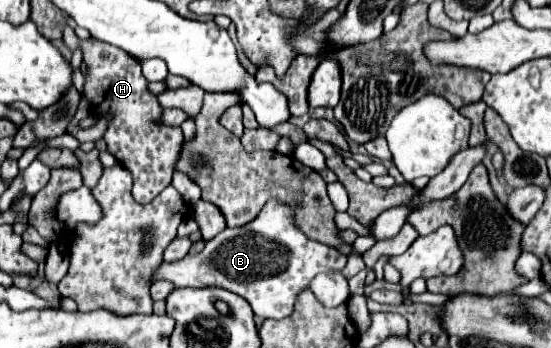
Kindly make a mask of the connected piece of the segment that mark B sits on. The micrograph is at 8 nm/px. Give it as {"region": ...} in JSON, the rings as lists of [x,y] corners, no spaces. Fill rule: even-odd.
{"region":[[[271,198],[261,214],[245,226],[225,228],[215,238],[207,240],[205,248],[197,254],[187,254],[175,262],[161,262],[151,282],[167,280],[173,286],[219,286],[249,302],[255,316],[283,320],[293,312],[295,296],[309,286],[321,272],[343,270],[347,256],[331,246],[307,238],[295,224],[293,206],[279,198]]]}

